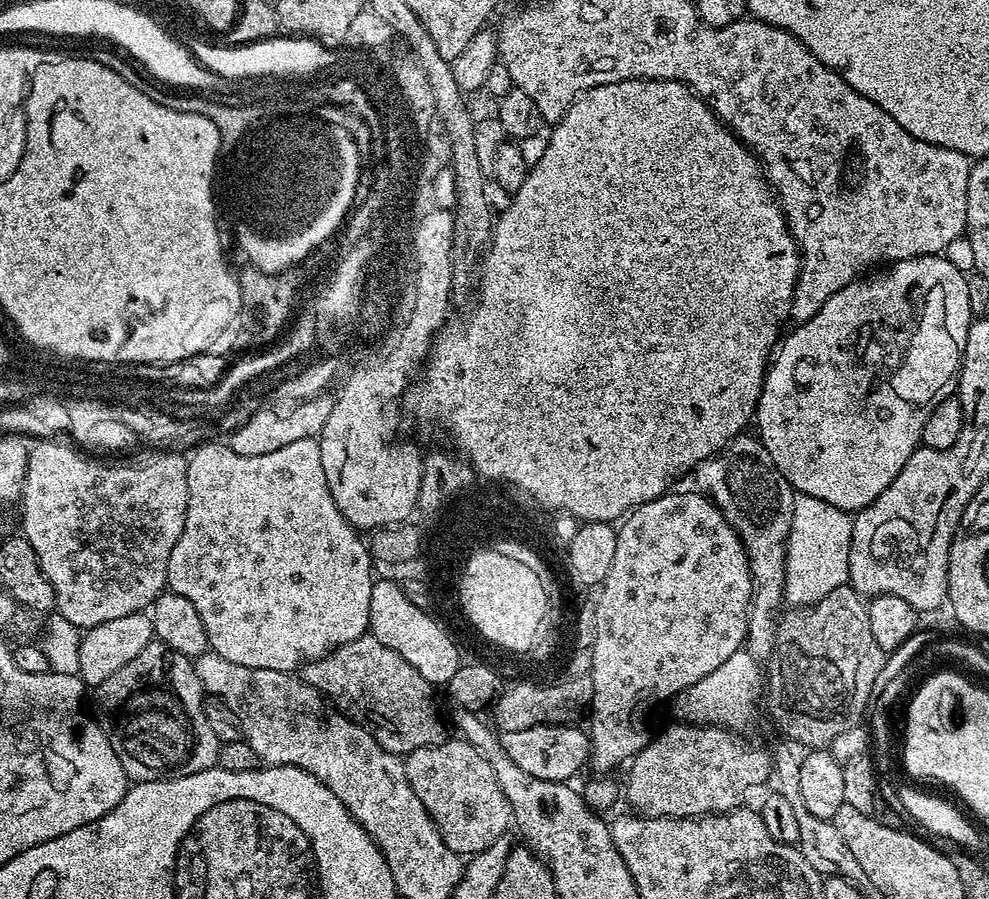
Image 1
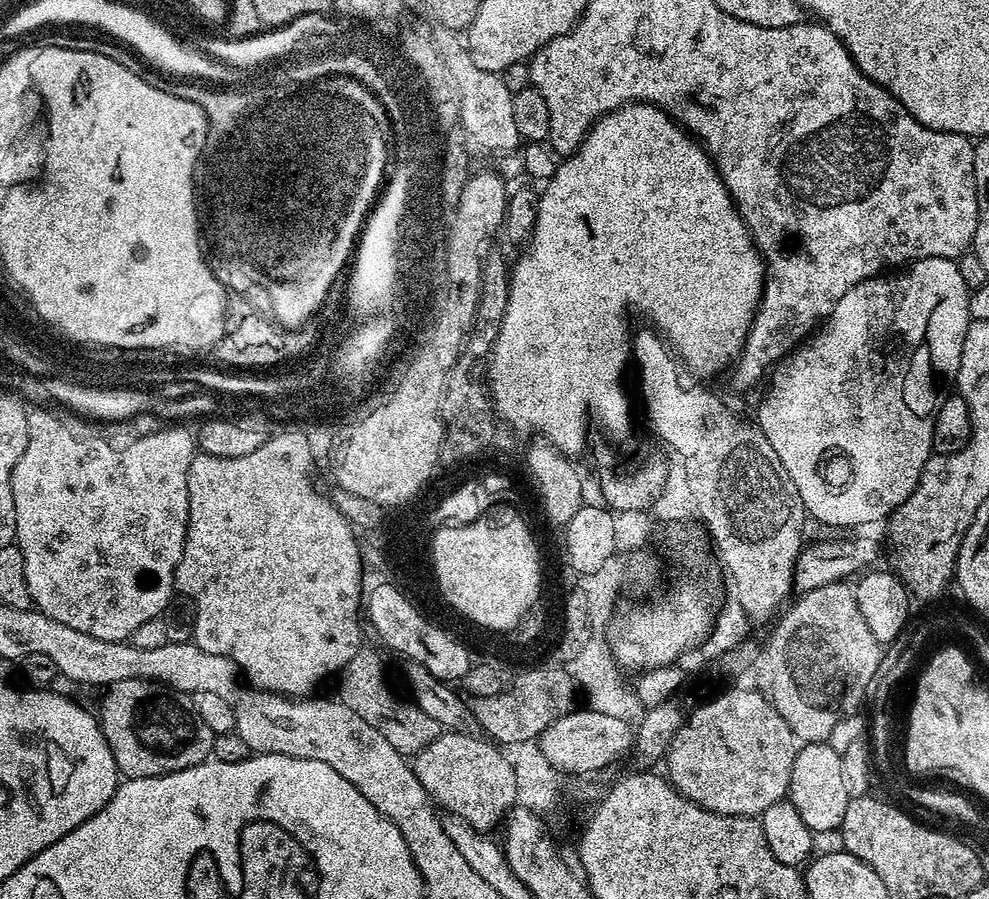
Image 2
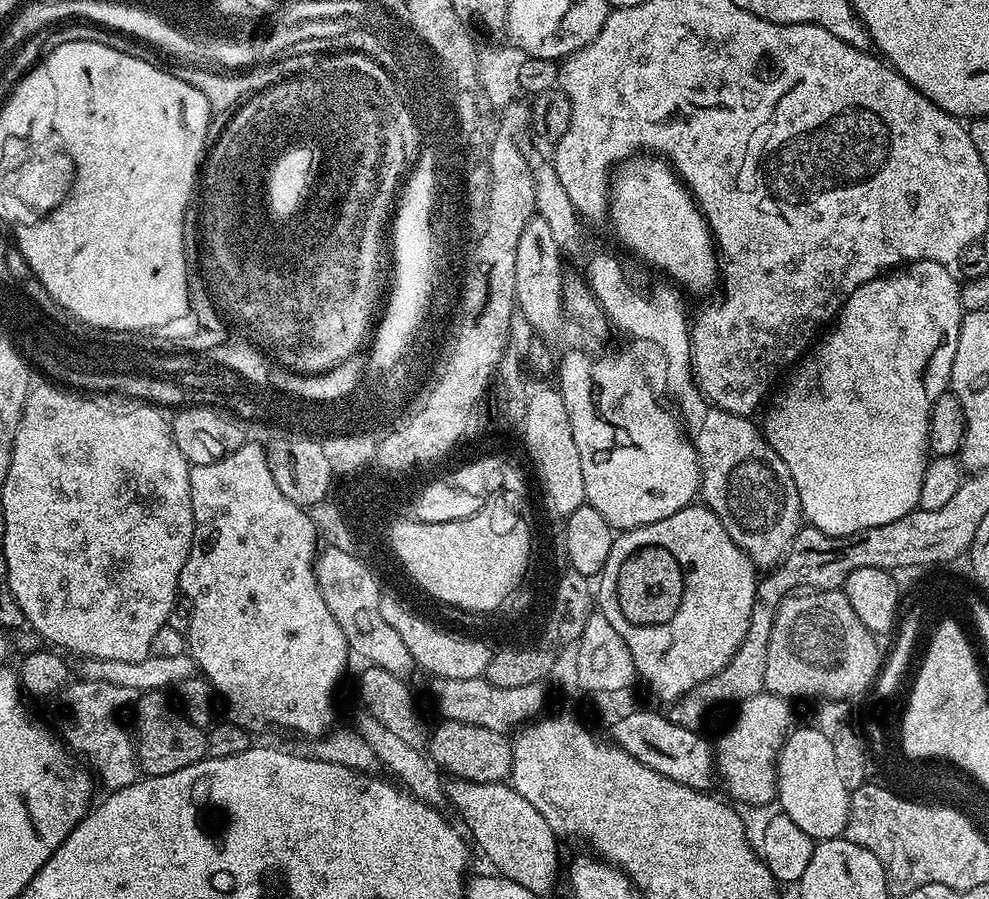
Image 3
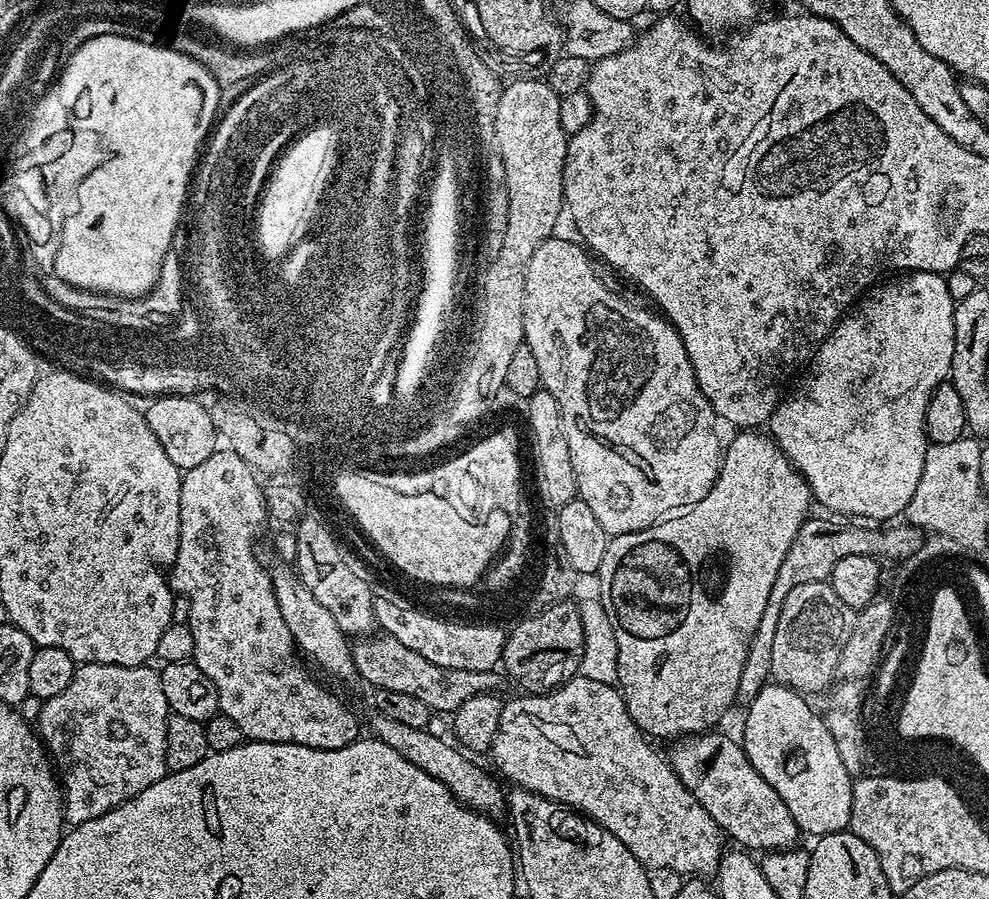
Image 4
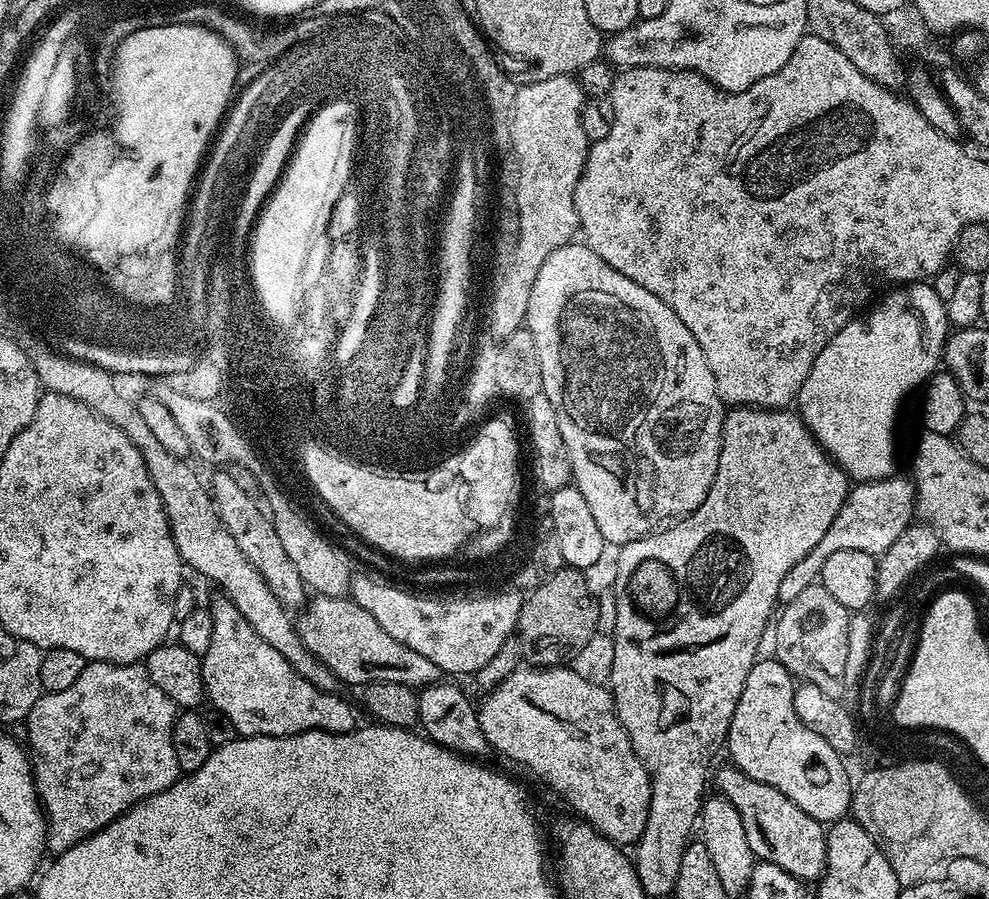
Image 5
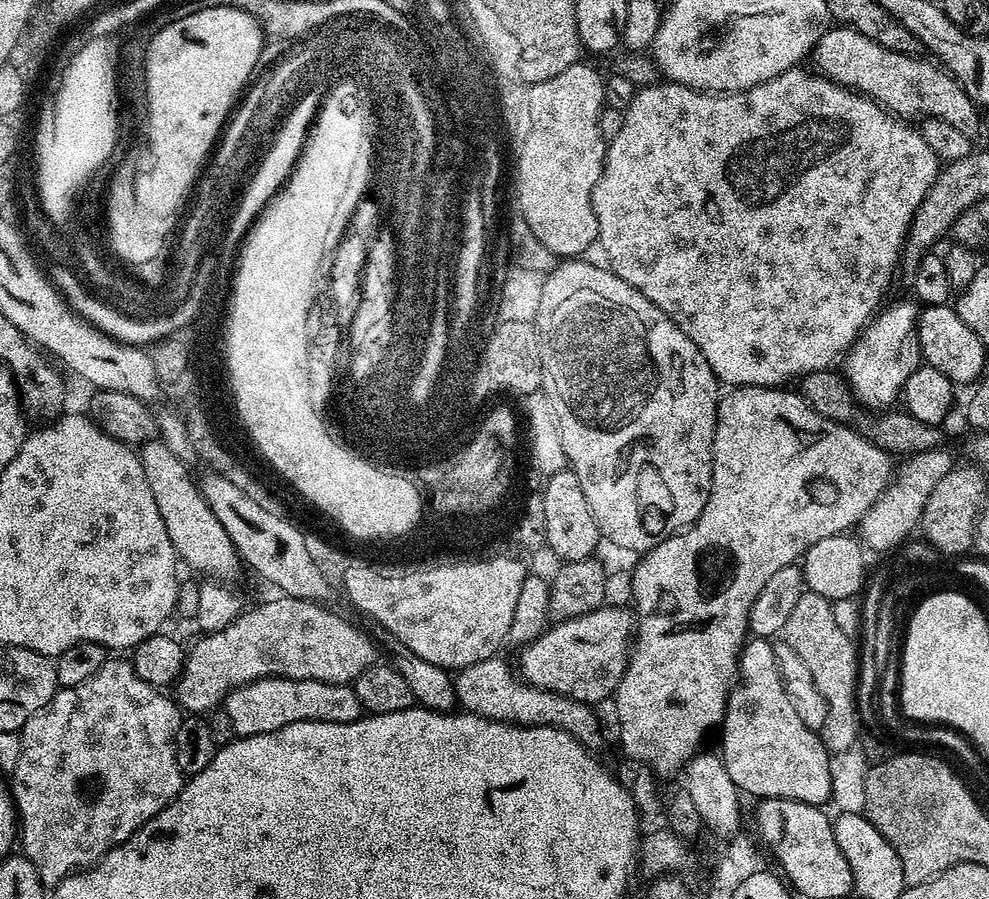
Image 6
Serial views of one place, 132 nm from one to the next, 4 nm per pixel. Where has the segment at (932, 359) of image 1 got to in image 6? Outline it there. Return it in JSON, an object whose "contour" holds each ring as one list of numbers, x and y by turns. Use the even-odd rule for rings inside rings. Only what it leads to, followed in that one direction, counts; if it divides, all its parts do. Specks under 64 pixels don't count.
{"contour":[[911,299,908,300,900,300,889,308,881,307,843,357,843,379,856,403,865,409,884,410,895,405,892,403,895,400,897,403,903,393,906,378,910,378,922,363,920,343,916,337,918,308]]}

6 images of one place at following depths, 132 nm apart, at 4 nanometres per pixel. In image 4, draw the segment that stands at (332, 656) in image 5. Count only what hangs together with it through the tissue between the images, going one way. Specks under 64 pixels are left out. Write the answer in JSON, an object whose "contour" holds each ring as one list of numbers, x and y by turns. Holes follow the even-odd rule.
{"contour":[[369,634,357,639,352,644,352,657,356,672,365,685,373,684,373,689,394,694,410,694,421,702,426,702,426,706,436,714,456,712,458,706,462,706,466,698,474,698,474,694,501,691,499,671,450,670,450,666,438,666,422,658,422,654,402,646,402,642,393,636]]}

